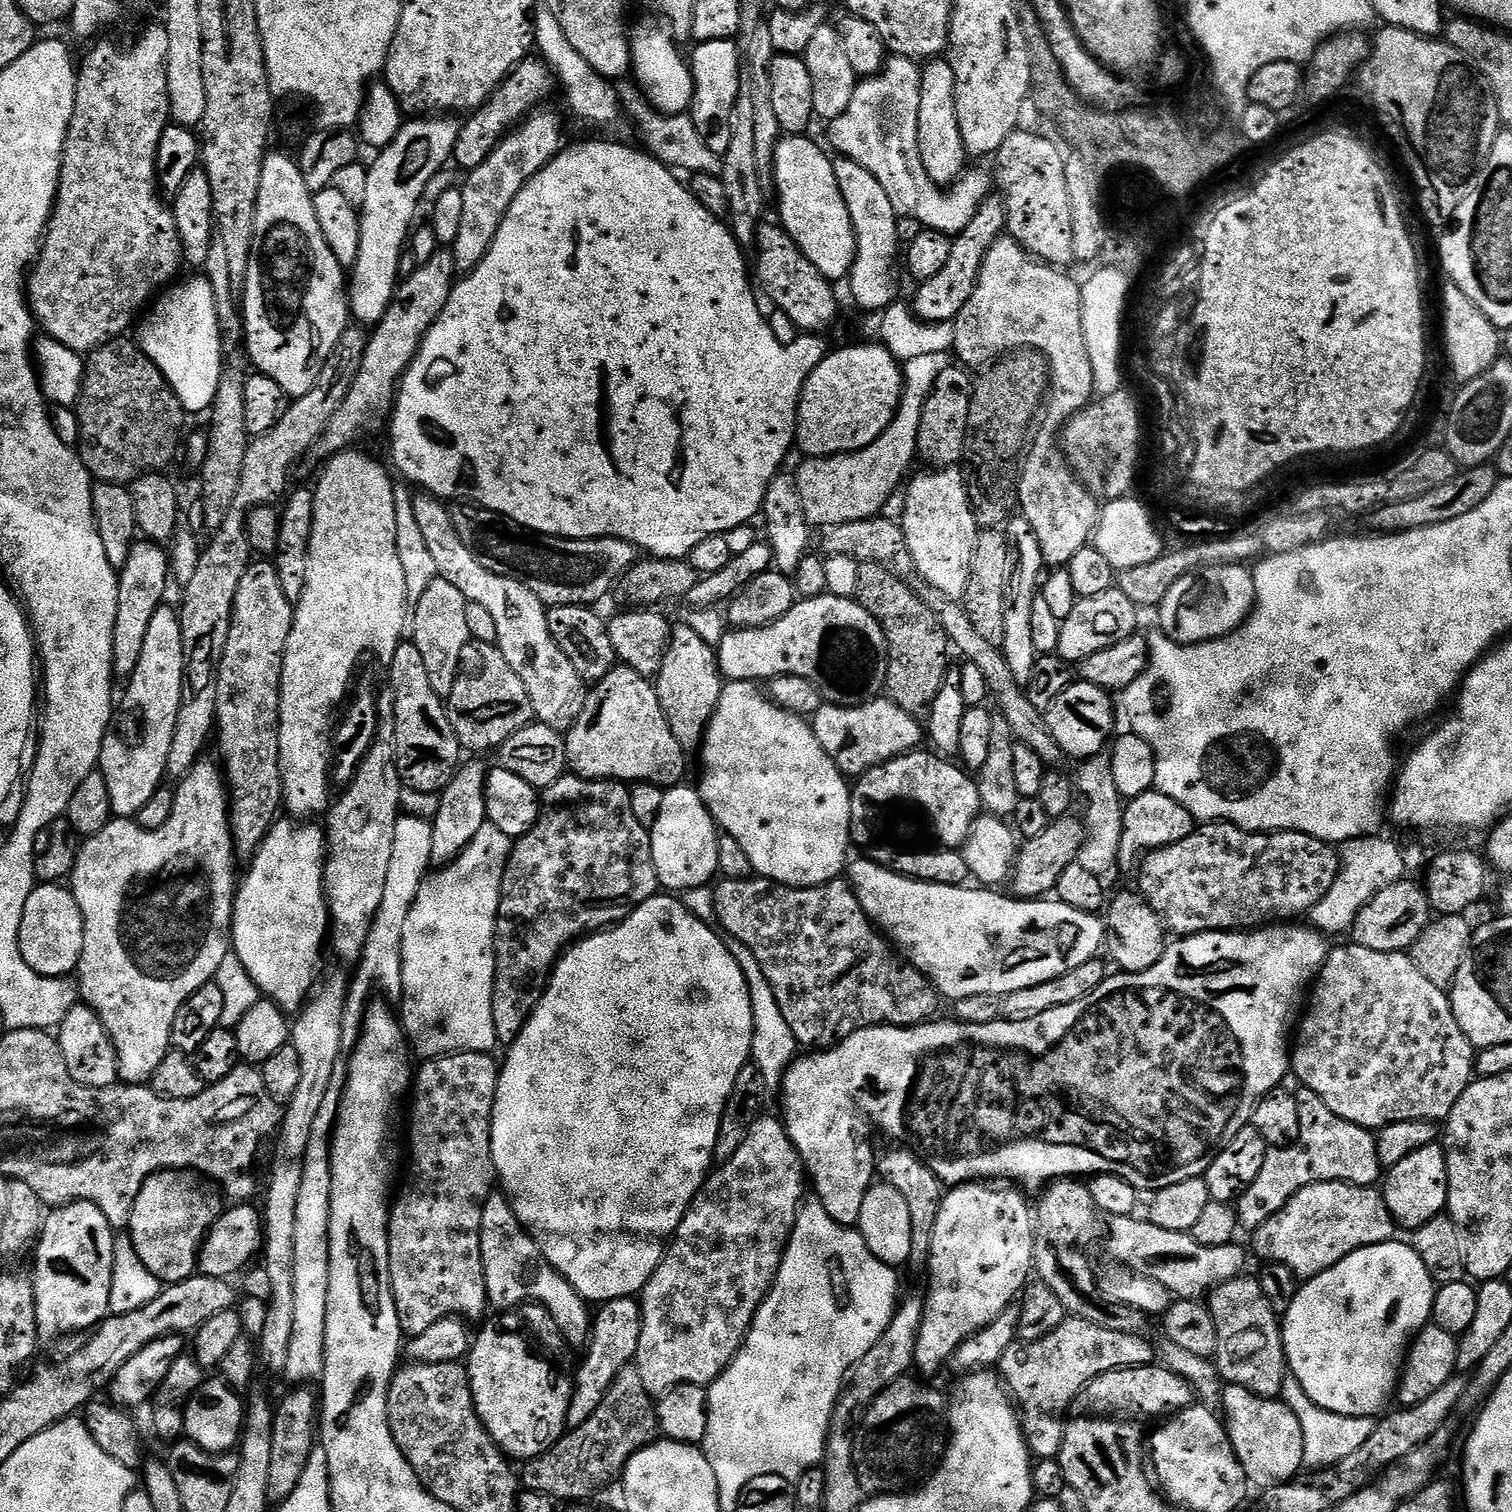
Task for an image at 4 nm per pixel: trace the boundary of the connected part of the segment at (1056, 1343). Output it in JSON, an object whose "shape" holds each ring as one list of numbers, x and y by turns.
{"shape":[[1069,1315,1060,1323,1054,1331,1046,1334,1046,1338,1038,1338,1037,1340,1030,1340,1027,1342,1017,1342,1006,1346,1006,1350,1002,1354,998,1365,999,1375,1002,1377,1013,1401,1018,1405,1019,1415,1022,1417,1024,1426,1024,1434,1028,1437,1028,1451,1032,1453,1037,1461,1041,1460,1055,1460,1060,1455,1062,1450,1062,1442,1064,1441,1064,1426,1068,1418,1068,1409,1071,1408,1072,1403,1078,1398,1078,1394,1090,1382,1094,1382,1094,1378,1098,1378,1107,1372,1113,1372,1115,1368,1147,1368,1157,1359,1158,1352,1152,1344,1147,1340,1147,1335,1137,1334,1134,1332,1115,1332,1106,1326,1098,1326,1089,1320,1083,1320,1081,1316]]}

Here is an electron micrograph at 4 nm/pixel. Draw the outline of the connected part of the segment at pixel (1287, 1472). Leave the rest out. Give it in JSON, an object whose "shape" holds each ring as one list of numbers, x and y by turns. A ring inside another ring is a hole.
{"shape":[[1229,1384,1222,1392,1222,1416,1234,1446,1234,1454,1249,1485,1271,1486,1296,1479,1304,1468,1302,1426,1298,1426,1294,1410,1290,1410,1283,1399,1255,1396,1242,1386]]}

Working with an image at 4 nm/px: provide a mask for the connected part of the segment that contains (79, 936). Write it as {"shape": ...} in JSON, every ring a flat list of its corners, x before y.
{"shape":[[37,883,32,889,30,898,26,898,26,910,22,910,22,926,20,927,20,949,22,958,30,970,43,976,68,978,79,969,84,945,84,919,82,910,78,910,78,902,72,897,71,891,59,883]]}

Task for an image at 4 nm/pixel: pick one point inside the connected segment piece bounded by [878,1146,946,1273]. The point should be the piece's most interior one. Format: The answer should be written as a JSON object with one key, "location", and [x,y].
{"location":[903,1169]}

